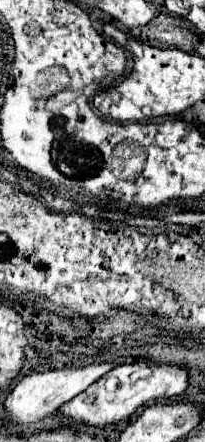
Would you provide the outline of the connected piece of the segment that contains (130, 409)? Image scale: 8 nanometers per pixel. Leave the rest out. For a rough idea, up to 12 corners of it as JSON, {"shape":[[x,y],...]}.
{"shape":[[134,364],[116,366],[58,412],[76,424],[120,422],[136,408],[178,396],[182,366],[152,366],[132,382]]}

